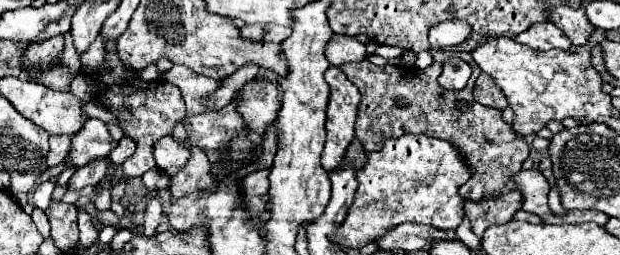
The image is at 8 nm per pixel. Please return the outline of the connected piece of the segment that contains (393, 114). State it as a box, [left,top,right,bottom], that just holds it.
[341,47,529,201]

